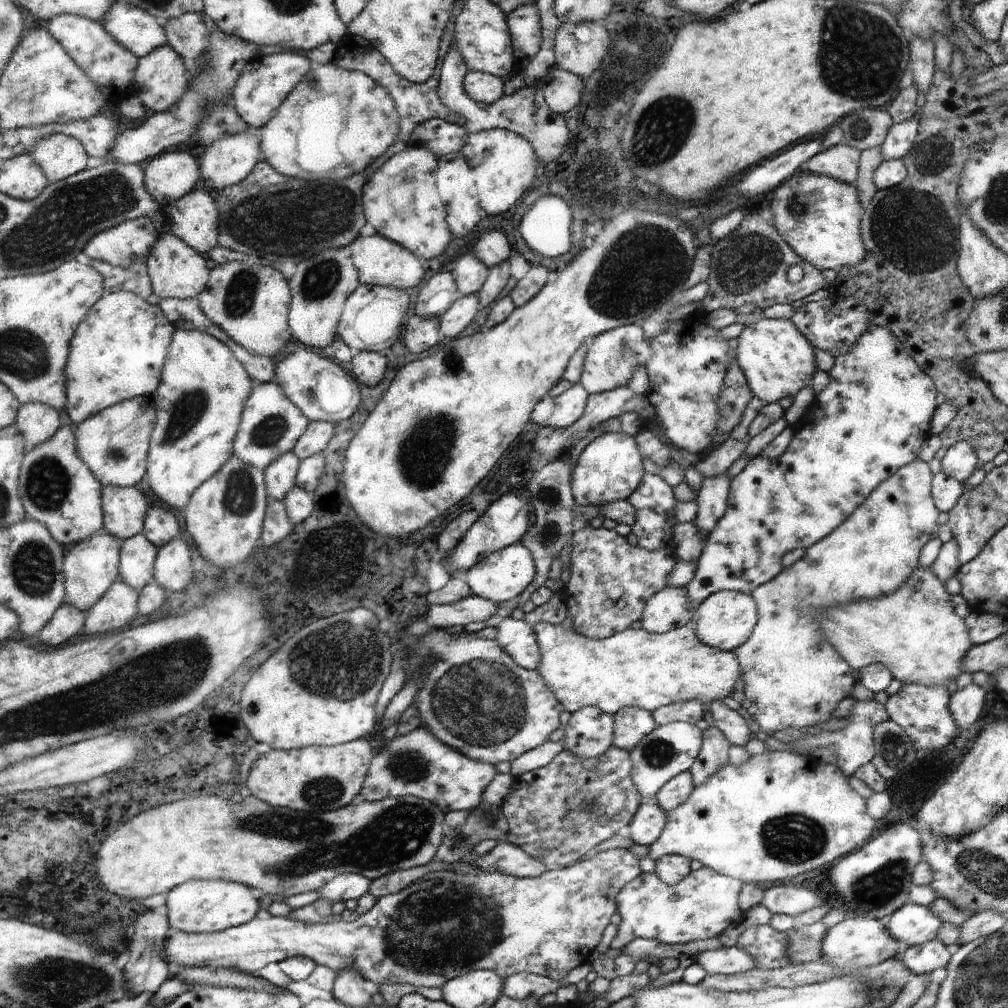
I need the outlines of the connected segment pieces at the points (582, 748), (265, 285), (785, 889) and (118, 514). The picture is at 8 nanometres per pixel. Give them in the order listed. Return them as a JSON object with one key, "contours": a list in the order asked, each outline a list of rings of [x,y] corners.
{"contours":[[[[597,706],[573,712],[561,730],[565,752],[581,760],[593,760],[613,746],[613,720]]],[[[239,260],[215,266],[207,288],[199,294],[199,302],[209,320],[219,324],[237,344],[253,354],[273,358],[293,338],[289,324],[293,304],[291,282],[271,264],[265,266],[257,260]]],[[[787,882],[767,888],[761,898],[761,904],[771,914],[785,914],[791,918],[797,918],[813,908],[819,908],[825,902],[829,902],[827,894],[815,892],[815,890],[803,888],[803,886],[793,886]]],[[[103,486],[105,532],[117,536],[121,542],[145,532],[147,502],[139,488]]]]}

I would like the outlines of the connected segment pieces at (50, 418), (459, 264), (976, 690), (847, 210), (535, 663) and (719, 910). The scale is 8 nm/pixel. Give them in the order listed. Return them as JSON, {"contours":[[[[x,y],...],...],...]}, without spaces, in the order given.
{"contours":[[[[45,402],[21,404],[17,416],[17,428],[23,434],[27,446],[37,446],[51,440],[61,428],[59,410]]],[[[463,254],[455,262],[455,276],[459,280],[461,296],[479,294],[491,274],[491,268],[485,266],[485,262],[475,254]]],[[[975,684],[957,688],[951,694],[951,716],[955,718],[955,724],[961,728],[979,720],[985,698],[987,698],[987,692]]],[[[809,172],[797,174],[791,176],[783,188],[775,188],[769,208],[773,216],[771,224],[775,232],[779,232],[779,238],[795,256],[819,272],[853,266],[863,258],[865,250],[859,240],[863,208],[859,206],[859,196],[855,196],[853,186]]],[[[507,618],[497,626],[497,638],[495,638],[501,648],[505,652],[509,652],[519,666],[527,668],[527,670],[537,670],[543,654],[541,654],[541,646],[537,642],[537,634],[535,628],[525,622],[525,620],[515,620],[515,618]]],[[[699,868],[679,880],[679,884],[665,884],[659,876],[653,874],[639,874],[615,898],[619,906],[621,924],[617,928],[617,936],[611,942],[611,950],[617,952],[633,938],[649,938],[665,944],[685,944],[691,940],[703,940],[719,936],[727,926],[739,922],[739,906],[737,894],[741,890],[741,880],[727,878],[711,868]]]]}

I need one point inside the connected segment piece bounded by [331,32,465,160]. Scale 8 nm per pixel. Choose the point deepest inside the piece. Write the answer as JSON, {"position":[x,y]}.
{"position":[417,103]}

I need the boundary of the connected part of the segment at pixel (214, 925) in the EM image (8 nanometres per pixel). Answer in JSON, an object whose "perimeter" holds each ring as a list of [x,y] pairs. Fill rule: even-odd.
{"perimeter":[[[191,880],[167,894],[171,928],[187,934],[215,934],[227,928],[237,928],[255,920],[261,910],[259,898],[253,896],[251,886],[225,882],[225,880]]]}

